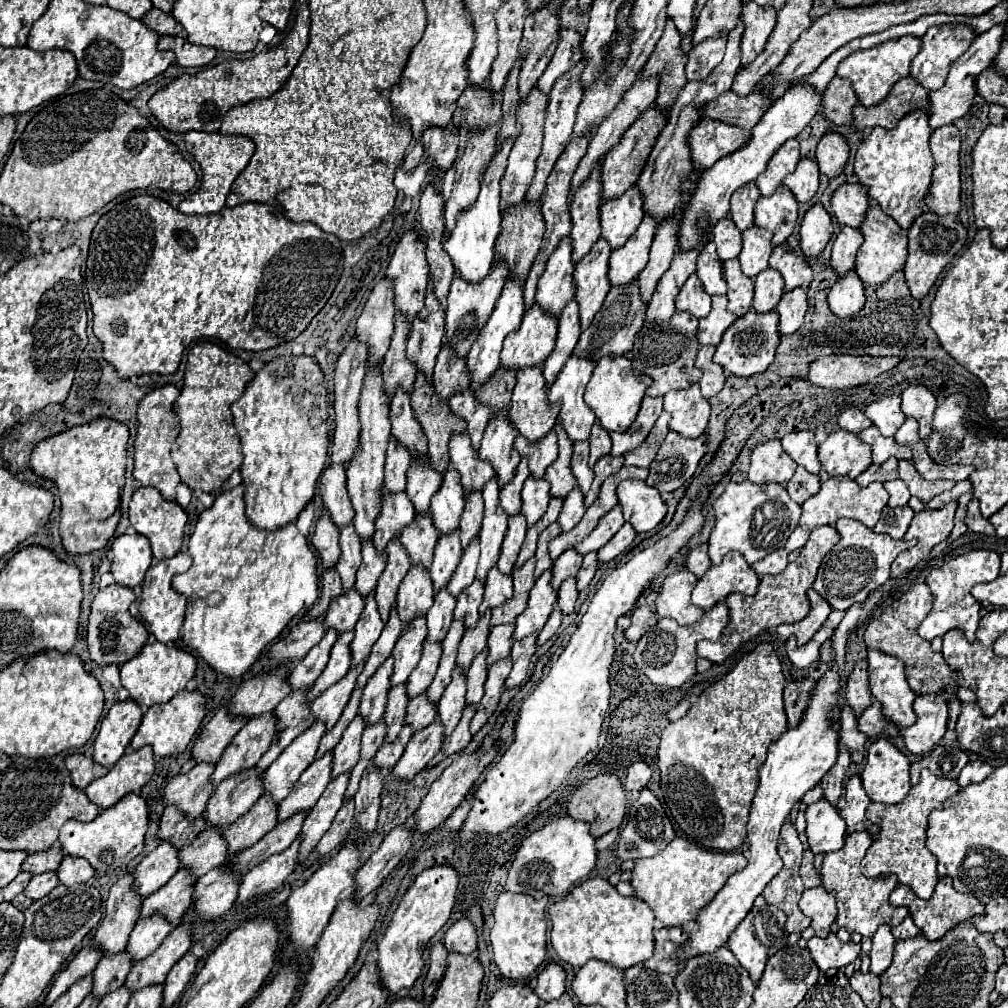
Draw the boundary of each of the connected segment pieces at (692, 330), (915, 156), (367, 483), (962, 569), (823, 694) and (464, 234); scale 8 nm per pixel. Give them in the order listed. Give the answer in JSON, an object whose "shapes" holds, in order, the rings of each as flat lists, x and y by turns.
{"shapes":[[[676,311,674,317,666,323,652,323,650,327,640,329,632,353,628,353,626,357,634,361,634,369,654,379,654,383,646,389,646,395,660,397,672,389,686,389,690,387,690,383,698,383,702,379,702,371,694,367,696,351,700,347,696,341,696,329,698,329,698,319,690,313,680,313,680,311]],[[922,109,910,111,894,129,876,127,858,147,854,171,858,181,868,187,872,199,890,215,900,227,908,229,912,221,924,211,924,195,930,189,934,157,930,151,932,127,928,113]],[[368,369,364,377,364,387,358,403,360,411,360,423,362,423,362,435,360,435,360,449,356,451,354,459,350,461,346,469,348,477,348,493,350,501,354,505,356,517,354,527,360,537,360,541,372,541,376,531,376,517,380,515,382,507,382,493,384,493,384,457,386,457,386,445,390,439,390,421,388,421,388,399,382,393,382,377,380,369]],[[974,549,970,553,958,555,952,561,948,561,944,567,934,569,928,577,926,577,926,585,930,587,930,591,934,593,934,607,930,611,930,615,920,623,918,627,918,635,922,639,932,641,934,637,942,637,946,635,950,629,962,629,966,633,968,641,974,641,974,633,978,629,978,621,980,621,980,611,982,605,978,599,972,597,972,587,984,581,994,581,998,577,1000,571,1000,555,994,551,986,551,986,549]],[[828,669,822,679,818,679,808,707,802,715,802,721,794,727,784,731,770,747,768,747,768,759,760,767,760,783,756,789,756,795,752,799,750,809,750,821,748,821,748,839,750,839,750,859,744,871,730,875,722,891,714,897,714,901,704,907,696,919,700,929,696,933,690,933,690,939,686,947,680,951,678,959,686,961,694,955,702,953,714,953,714,949,722,947,730,933,740,925,740,921,746,917,746,913,752,909,754,899,762,893,762,889,770,883,774,875,782,869,782,859,776,851,776,841,780,835,780,829,784,821,788,819,794,805,804,797,806,791,816,787,824,775,834,767,838,757,838,721,832,721,832,711,838,707,838,697,842,689,842,679,836,669]],[[506,139,502,143,500,153,496,153,492,157,490,165,486,167,486,171,480,179,480,195,478,195,476,203,472,207,468,207,458,217,458,223,456,223,450,239,444,243,444,251,450,255,456,273,460,275,460,279,464,279,468,283,480,283,492,269,494,243,496,243,496,237,500,235,500,221,502,221,502,215,500,215,500,179,504,175,506,159,508,159,512,145,514,145,514,141]]]}

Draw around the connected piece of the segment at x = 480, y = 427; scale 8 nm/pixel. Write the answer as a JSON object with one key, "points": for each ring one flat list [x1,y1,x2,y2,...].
{"points":[[464,391,462,395,456,395,454,399,450,399,450,411,458,417,462,417,468,423,468,435,472,439,472,447,474,451,480,449,480,441,484,435,484,429,488,425,490,419,490,409,482,407,474,395,470,395,470,391]]}

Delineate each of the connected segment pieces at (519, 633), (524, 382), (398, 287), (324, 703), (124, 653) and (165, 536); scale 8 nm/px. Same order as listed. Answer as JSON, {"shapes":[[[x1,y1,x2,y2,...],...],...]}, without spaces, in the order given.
{"shapes":[[[546,571,546,573,542,573,542,577,536,579,536,583,530,591,528,607,516,619,514,639,520,641,532,633,538,633,544,627,544,623,548,621,548,617,554,609,554,603,556,603,556,591,550,587,550,571]],[[526,367,518,371,518,381,510,401,508,421,528,441,536,443,554,427,558,411,546,407,546,385,542,367]],[[408,231,400,239,400,243,398,243,390,263,388,263,386,279,390,281,390,285,394,289,396,313,404,315,406,323,412,323,414,315,418,315,418,311,424,307,426,285,428,285,428,263,426,263,426,257,424,257,424,243,418,243,418,231]],[[356,667,354,671,348,671,344,675,344,679,340,679,332,687,328,687,316,701,312,701,310,709,312,709,314,721,322,721,326,725,326,731,330,731,336,725,336,721,340,719,342,709,346,707,346,703,350,699,350,693,356,685,356,679,358,679,360,671,362,671,362,667]],[[118,583,108,585,106,589,98,591,98,595,94,597,90,607,90,617,88,617,88,651,98,665,126,663,148,641,146,627,140,621,136,621,128,611,128,607,134,601,136,601,136,595,132,593,132,589]],[[140,487,134,491,134,495,130,499,128,515,130,515,130,525,136,529,136,533,142,533,148,537,148,541,152,545,152,553,158,561,174,557,178,553,178,549,182,545,184,525,188,521,188,515,176,501,164,499,160,495,160,491,154,487]]]}

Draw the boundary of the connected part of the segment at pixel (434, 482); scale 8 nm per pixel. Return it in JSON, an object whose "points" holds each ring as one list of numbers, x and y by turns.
{"points":[[412,453,412,465,410,465,410,475,406,483,406,493,408,499,412,501,416,513,426,515,430,509,430,499,436,495,436,491,442,485,442,477,436,471,430,471,428,463,420,465,416,461,416,455]]}

